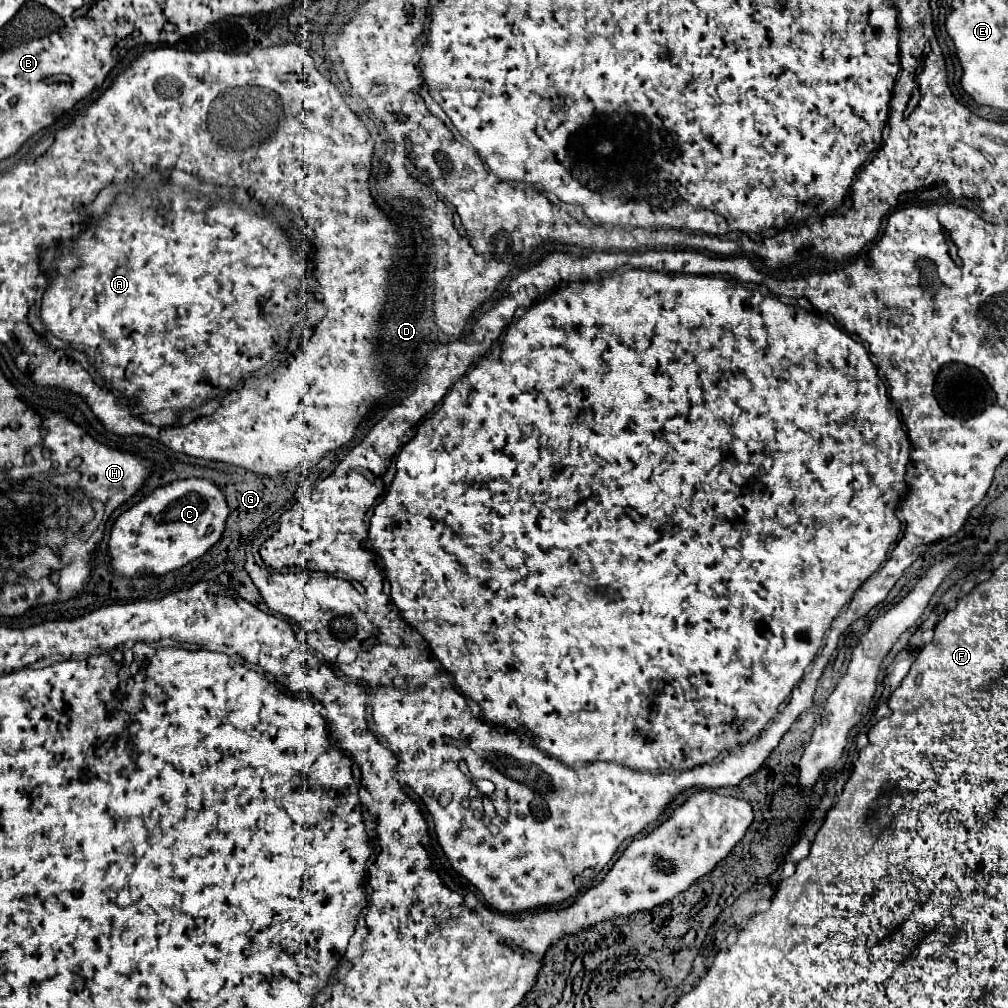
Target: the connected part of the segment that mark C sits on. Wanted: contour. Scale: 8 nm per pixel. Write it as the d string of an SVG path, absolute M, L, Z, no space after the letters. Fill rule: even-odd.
M189 478L169 482L125 510L111 526L107 544L109 568L115 576L131 578L139 572L163 576L203 556L223 534L229 506L223 492L209 480Z

